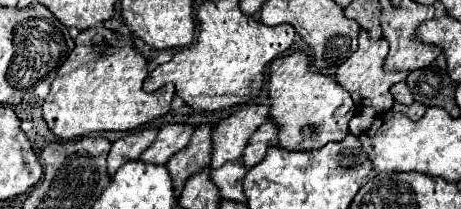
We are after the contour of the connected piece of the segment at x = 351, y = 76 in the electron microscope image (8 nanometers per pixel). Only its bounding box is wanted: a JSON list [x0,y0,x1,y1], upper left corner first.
[335,30,411,112]

